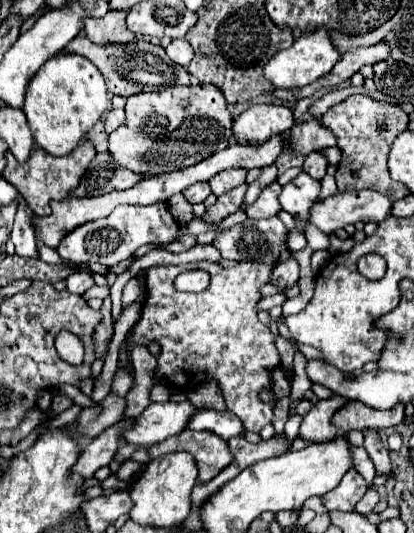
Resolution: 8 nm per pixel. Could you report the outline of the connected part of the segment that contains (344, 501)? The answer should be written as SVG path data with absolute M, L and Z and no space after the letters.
M352 469L344 475L344 479L340 481L338 487L334 487L330 493L324 495L324 507L328 511L354 511L354 505L362 499L362 495L366 493L368 485L364 481L364 477Z

